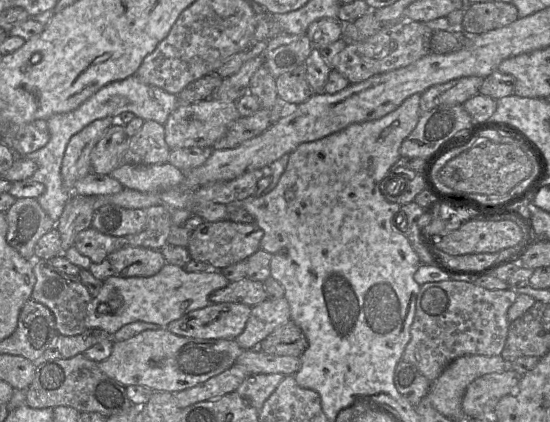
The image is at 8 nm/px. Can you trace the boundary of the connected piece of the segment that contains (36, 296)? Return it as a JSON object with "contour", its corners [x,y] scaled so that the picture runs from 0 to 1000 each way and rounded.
{"contour":[[[85,616],[58,618],[65,668],[58,687],[56,709],[82,723],[96,742],[105,791],[136,796],[158,782],[153,768],[156,730],[169,701],[147,671],[142,654],[122,652]]]}

